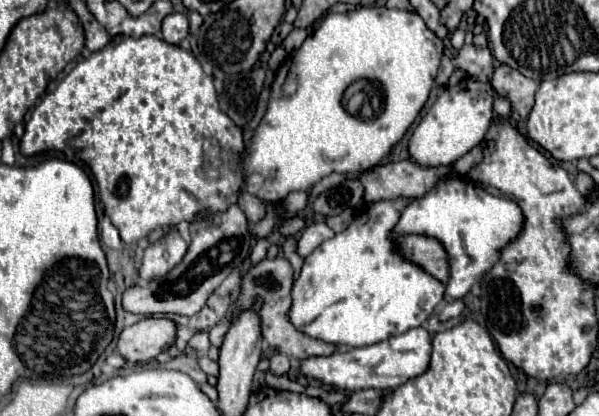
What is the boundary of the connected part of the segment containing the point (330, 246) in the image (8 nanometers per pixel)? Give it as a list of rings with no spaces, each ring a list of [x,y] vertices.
[[[398,198],[392,202],[374,202],[356,214],[352,224],[336,234],[332,240],[322,242],[304,262],[300,276],[292,286],[292,306],[288,312],[290,322],[302,330],[310,338],[318,338],[336,346],[370,346],[390,336],[404,334],[410,328],[422,326],[436,306],[442,302],[444,284],[436,282],[436,278],[428,278],[424,270],[416,270],[416,266],[408,266],[408,262],[400,262],[396,254],[392,254],[392,238],[390,230],[396,226],[408,198]]]

